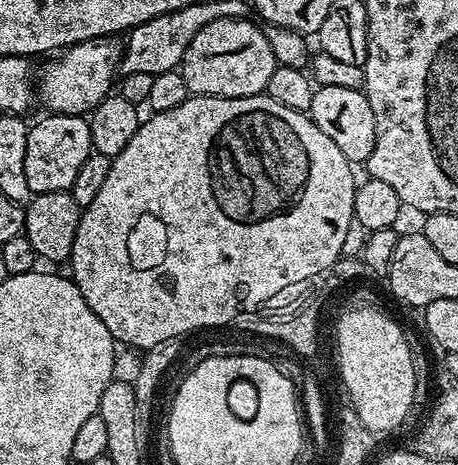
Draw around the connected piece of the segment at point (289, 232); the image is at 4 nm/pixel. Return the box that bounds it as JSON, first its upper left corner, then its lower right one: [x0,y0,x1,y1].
[67,94,357,350]

